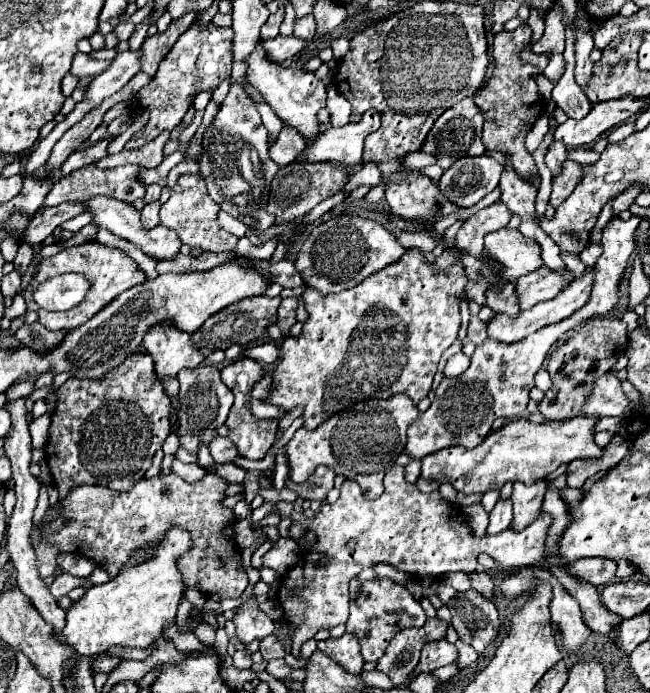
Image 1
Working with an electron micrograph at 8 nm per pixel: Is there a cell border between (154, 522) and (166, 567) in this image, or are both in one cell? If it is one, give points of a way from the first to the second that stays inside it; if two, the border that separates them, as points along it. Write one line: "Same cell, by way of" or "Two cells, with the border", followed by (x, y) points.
Two cells, with the border (153, 545), (162, 541), (162, 539), (166, 537), (166, 531), (169, 531), (172, 527), (180, 526), (183, 530), (185, 530)

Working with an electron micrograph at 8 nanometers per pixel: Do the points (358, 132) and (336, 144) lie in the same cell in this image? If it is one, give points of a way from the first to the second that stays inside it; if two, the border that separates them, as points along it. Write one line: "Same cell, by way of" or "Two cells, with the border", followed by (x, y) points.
Same cell, by way of (349, 138)

